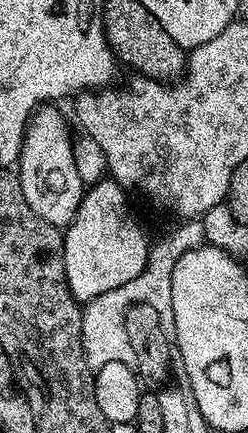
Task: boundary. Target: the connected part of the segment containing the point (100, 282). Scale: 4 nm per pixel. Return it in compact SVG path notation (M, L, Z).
M113 179L98 180L87 188L73 221L65 228L62 263L69 289L80 303L90 302L100 293L127 284L139 276L147 264L152 243L132 215L127 199L127 192Z

